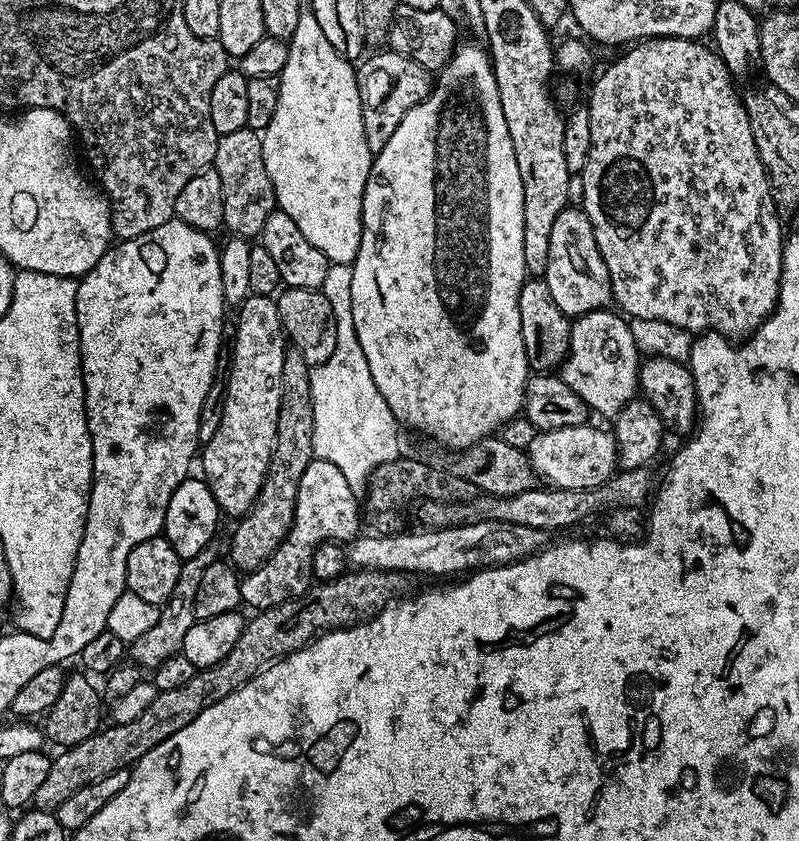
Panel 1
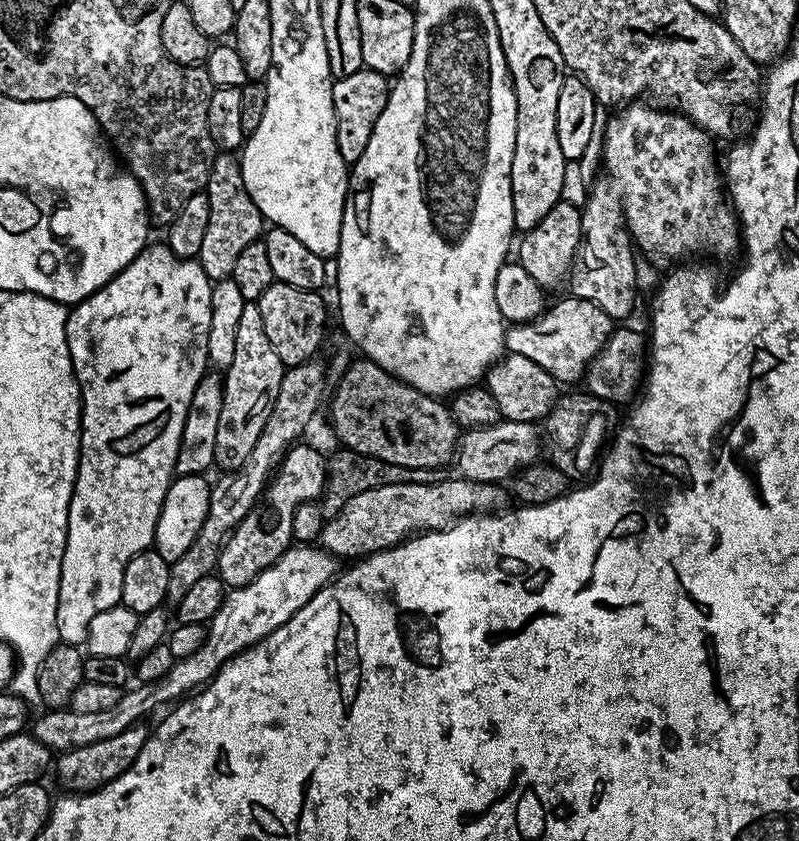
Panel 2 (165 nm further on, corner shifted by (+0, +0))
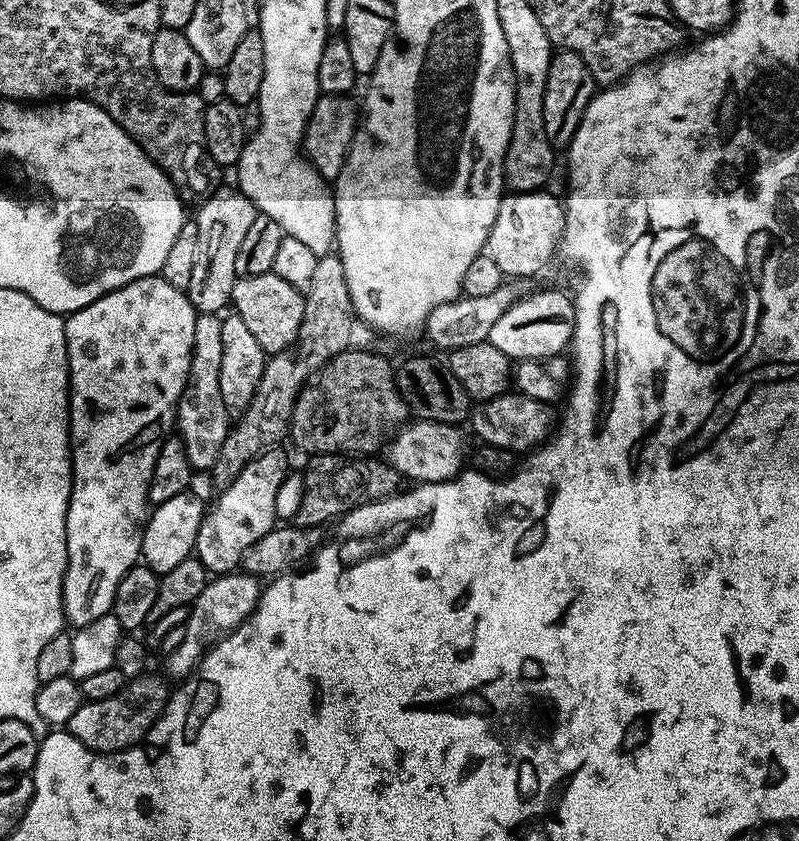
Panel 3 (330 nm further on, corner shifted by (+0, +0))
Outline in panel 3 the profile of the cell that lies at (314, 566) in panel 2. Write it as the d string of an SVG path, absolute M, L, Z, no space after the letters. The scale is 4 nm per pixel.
M237 570L216 574L207 581L202 590L188 608L188 620L184 623L184 637L180 645L173 652L167 653L163 671L169 681L183 682L196 671L200 659L204 653L221 640L228 636L244 620L247 620L256 609L256 603L260 600L262 584L257 577L250 573Z

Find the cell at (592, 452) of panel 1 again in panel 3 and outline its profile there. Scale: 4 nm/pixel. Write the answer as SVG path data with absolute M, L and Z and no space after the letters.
M416 418L405 423L399 430L401 432L393 440L391 437L387 441L386 460L400 471L401 477L408 479L409 476L412 482L429 484L453 480L455 476L460 475L466 464L466 448L464 452L464 436L457 425Z

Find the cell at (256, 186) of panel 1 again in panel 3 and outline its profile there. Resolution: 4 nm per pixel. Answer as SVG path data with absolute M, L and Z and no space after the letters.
M217 187L207 200L199 205L200 213L194 216L198 226L198 255L194 258L194 274L190 277L187 294L197 313L223 313L231 305L232 291L237 282L234 261L244 235L258 215L255 206L239 187Z

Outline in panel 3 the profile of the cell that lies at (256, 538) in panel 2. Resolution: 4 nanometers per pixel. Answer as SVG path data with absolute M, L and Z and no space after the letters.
M273 446L260 452L244 467L219 493L213 504L205 511L204 521L198 530L194 556L200 560L208 574L223 574L237 571L243 565L246 550L266 535L271 528L277 527L274 501L278 495L278 486L282 486L290 471L288 456Z

